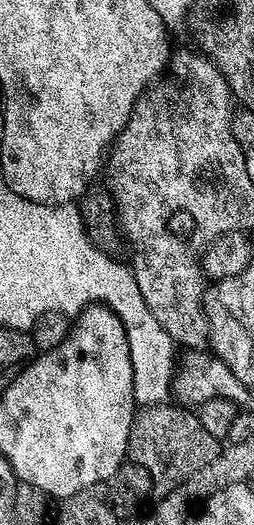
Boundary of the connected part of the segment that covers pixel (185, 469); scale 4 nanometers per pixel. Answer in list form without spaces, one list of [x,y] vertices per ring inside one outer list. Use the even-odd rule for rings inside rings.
[[[162,402],[142,407],[134,415],[133,425],[129,431],[128,459],[134,464],[143,466],[153,478],[153,492],[164,494],[175,490],[188,476],[193,476],[203,466],[210,464],[221,452],[222,445],[218,437],[213,436],[210,431],[199,422],[196,411],[185,406],[178,406],[173,402]]]

